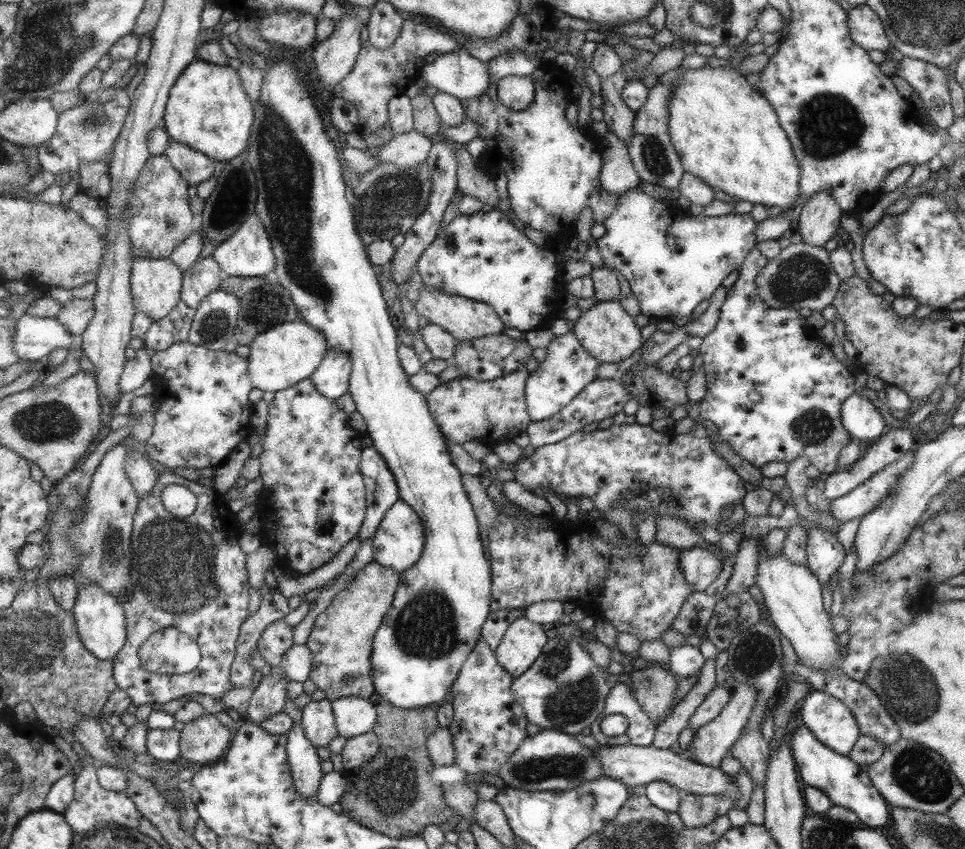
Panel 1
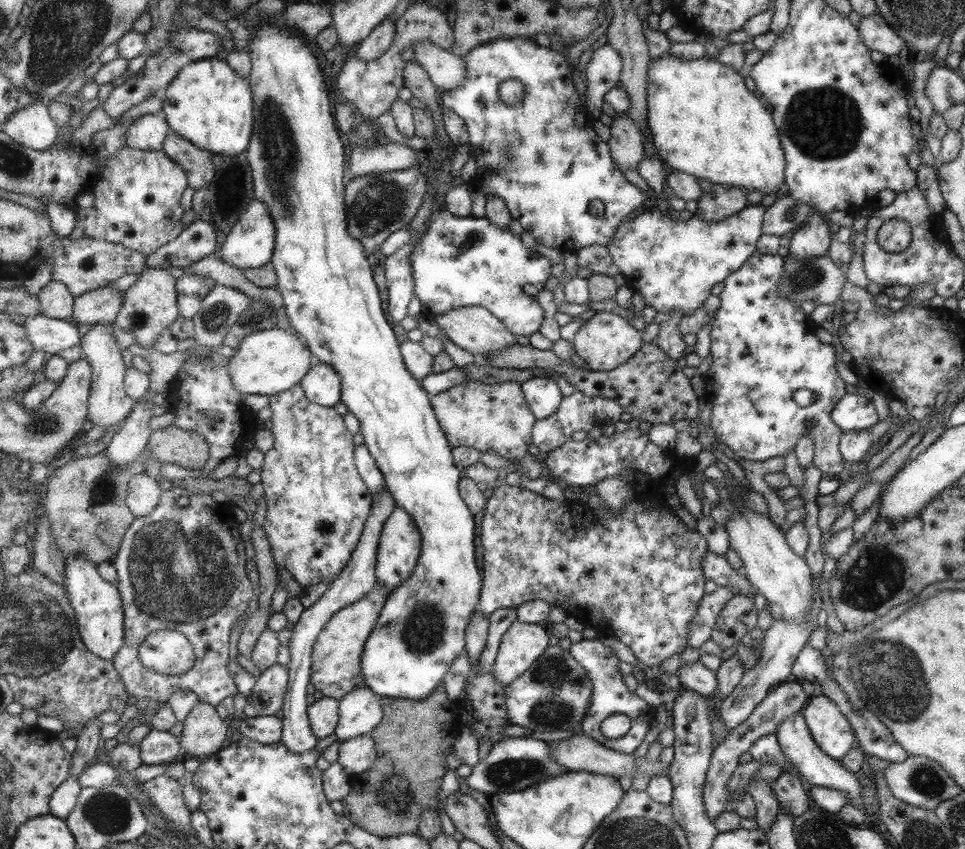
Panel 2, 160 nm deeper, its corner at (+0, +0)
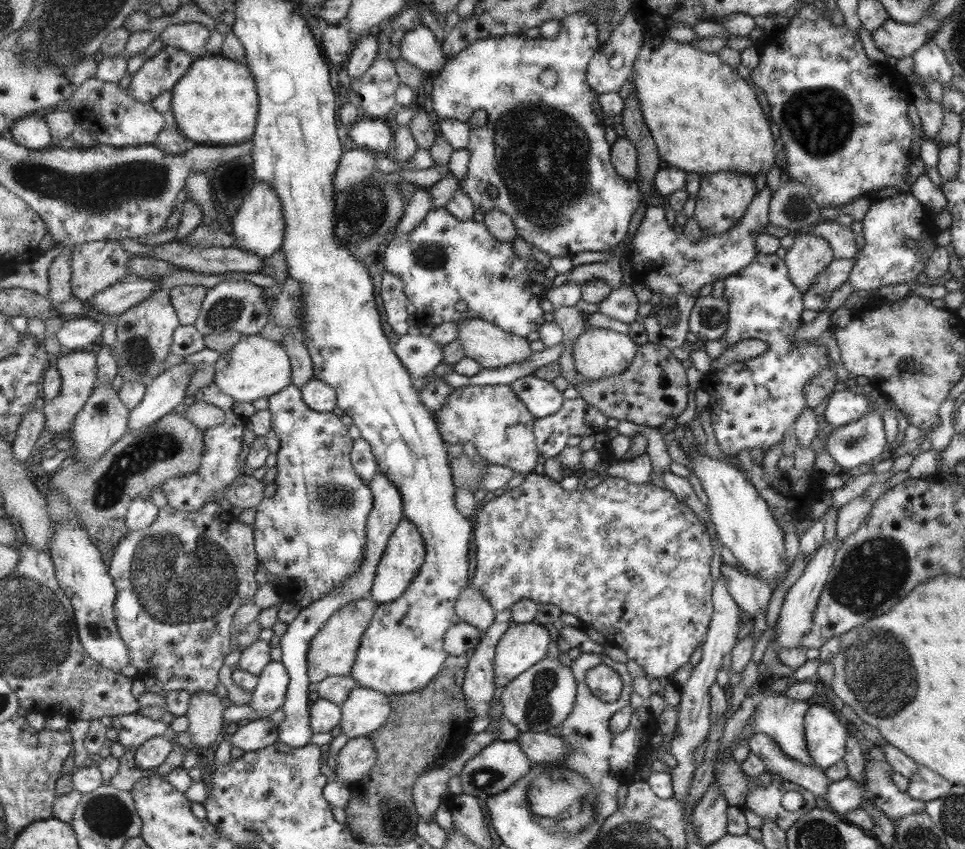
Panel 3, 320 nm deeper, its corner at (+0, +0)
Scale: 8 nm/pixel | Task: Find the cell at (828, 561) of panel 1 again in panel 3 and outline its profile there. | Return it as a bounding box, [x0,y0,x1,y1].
[835,495,870,543]

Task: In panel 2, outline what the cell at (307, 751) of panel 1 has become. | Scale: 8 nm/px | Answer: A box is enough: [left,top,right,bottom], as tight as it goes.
[282,489,398,754]

